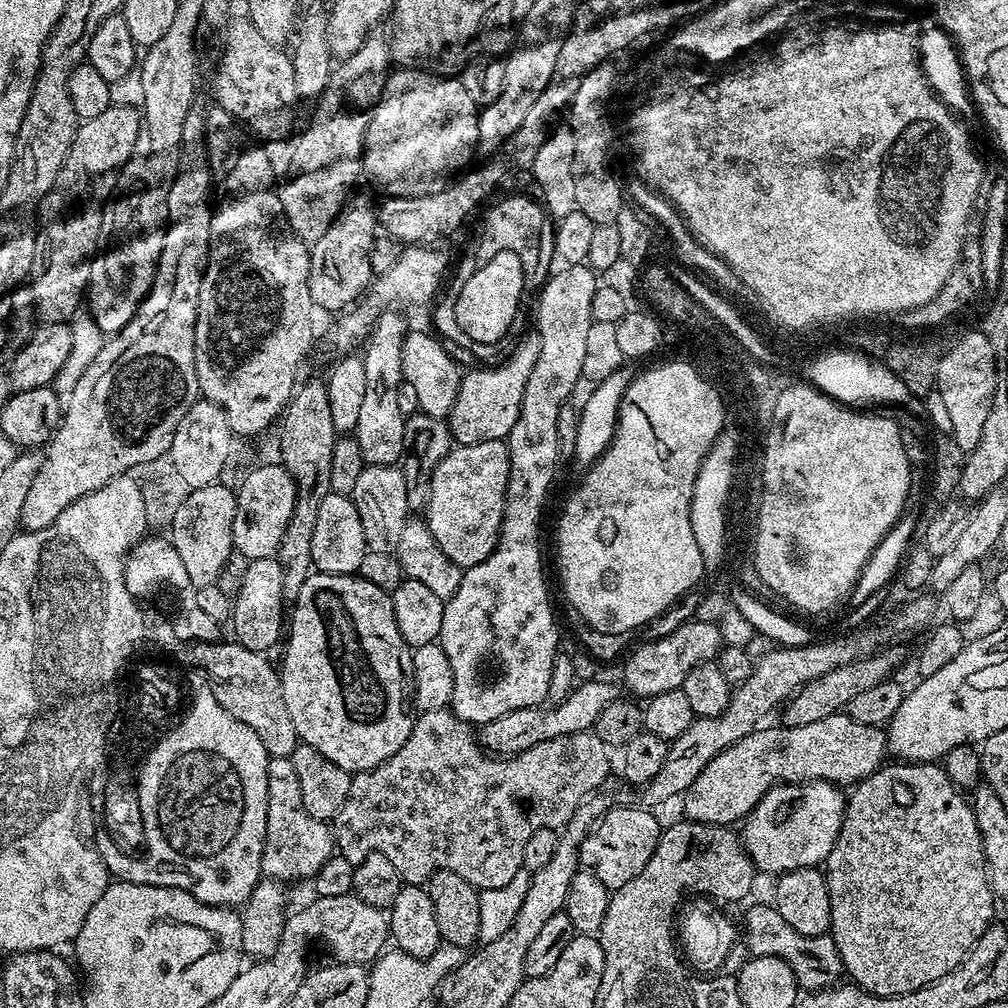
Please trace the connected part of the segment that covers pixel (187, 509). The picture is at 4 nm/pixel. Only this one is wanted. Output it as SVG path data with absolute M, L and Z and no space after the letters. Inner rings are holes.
M217 482L191 489L178 508L171 513L170 541L186 566L193 589L216 583L218 574L222 574L222 566L226 566L226 558L230 558L234 550L232 535L235 509L235 491L231 487L228 489L224 482Z

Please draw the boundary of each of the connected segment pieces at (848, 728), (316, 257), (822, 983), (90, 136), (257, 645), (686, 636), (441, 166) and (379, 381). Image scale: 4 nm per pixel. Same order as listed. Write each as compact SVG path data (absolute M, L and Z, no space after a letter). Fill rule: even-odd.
M837 714L830 718L822 718L822 722L810 722L810 726L794 726L786 728L757 727L746 738L734 742L722 754L718 754L694 778L682 797L683 815L698 824L718 824L732 826L743 821L745 816L758 806L758 802L768 791L781 782L803 782L805 780L828 780L837 786L855 786L873 776L877 768L885 763L884 756L888 752L888 734L883 727L862 726L862 722L854 722L847 714Z
M358 196L349 199L346 207L334 218L330 230L311 245L308 285L310 298L317 309L325 308L336 313L351 309L367 293L374 279L370 250L378 235L376 208L366 197Z
M771 903L752 904L744 916L743 943L748 945L752 956L777 956L782 958L794 970L796 983L804 990L830 988L841 983L845 975L844 963L838 954L838 946L830 934L823 936L803 936L789 926L786 918L778 914ZM841 976L841 977L840 977Z
M111 103L106 110L102 110L102 114L98 114L98 118L83 121L70 142L70 150L62 162L62 168L54 178L54 186L50 186L50 190L36 209L34 217L36 241L30 287L36 307L36 318L40 324L63 324L71 321L81 309L88 290L92 257L96 255L104 206L108 203L113 188L116 187L120 167L130 158L140 129L141 115L139 107L131 108L128 105Z
M258 558L248 561L246 574L242 578L242 588L232 601L232 619L230 629L235 643L246 646L246 650L267 653L275 644L281 643L286 628L286 605L282 598L282 566L274 558Z
M689 618L685 624L678 625L673 632L668 632L657 640L648 640L627 653L629 656L624 664L624 684L633 692L629 693L636 698L657 696L666 694L666 690L683 688L686 674L690 674L694 666L715 661L719 657L721 647L719 624Z
M423 70L393 71L384 83L380 100L372 108L368 129L364 131L363 175L369 176L388 196L429 195L437 187L439 176L455 168L463 169L472 151L477 151L479 117L474 98L466 94L459 78L433 76Z
M386 310L383 314L376 319L375 324L372 326L372 331L368 333L366 337L366 345L368 344L368 349L365 352L362 352L362 359L364 361L364 365L366 366L366 395L362 398L362 411L358 413L358 426L356 427L356 431L354 433L356 441L358 442L358 446L362 450L362 458L364 459L365 465L373 464L374 466L396 466L401 463L402 457L404 455L404 421L406 417L402 414L401 410L398 410L397 403L397 393L401 381L403 381L404 375L402 374L402 370L400 367L402 366L402 348L405 336L408 335L410 331L410 325L407 324L406 321L400 317L401 313L396 310Z

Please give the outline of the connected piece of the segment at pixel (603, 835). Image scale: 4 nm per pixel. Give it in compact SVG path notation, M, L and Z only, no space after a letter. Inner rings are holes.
M617 806L608 809L596 821L588 837L580 843L581 865L609 890L626 886L630 878L638 878L638 874L642 874L642 866L650 862L650 854L654 854L660 841L662 824L656 821L656 816L652 813L655 811L644 806L632 807Z

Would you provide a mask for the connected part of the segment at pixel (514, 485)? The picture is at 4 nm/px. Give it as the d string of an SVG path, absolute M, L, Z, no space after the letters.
M587 263L570 264L559 269L544 284L544 289L540 292L540 301L536 304L536 324L535 331L540 333L540 353L538 362L534 362L534 370L530 370L530 378L526 382L526 390L522 394L522 406L518 414L518 422L510 430L506 437L508 455L510 456L510 474L508 475L508 493L504 503L504 521L500 527L500 537L496 543L496 548L486 559L478 562L474 566L463 569L458 590L444 601L444 613L442 614L442 628L438 643L446 654L450 662L450 670L454 674L454 690L452 691L452 702L450 711L459 720L473 726L479 726L490 722L494 718L502 718L502 714L510 714L510 710L522 710L523 708L535 708L543 705L548 700L550 690L550 674L554 669L554 662L560 647L560 632L556 629L556 616L552 613L552 604L548 601L548 584L544 581L544 564L540 561L540 511L544 508L544 499L548 496L548 487L552 484L552 479L556 476L556 466L558 466L558 410L560 405L569 403L573 399L572 391L576 388L576 383L582 380L582 358L586 355L586 334L592 325L592 303L594 294L598 287L597 273L588 267Z

